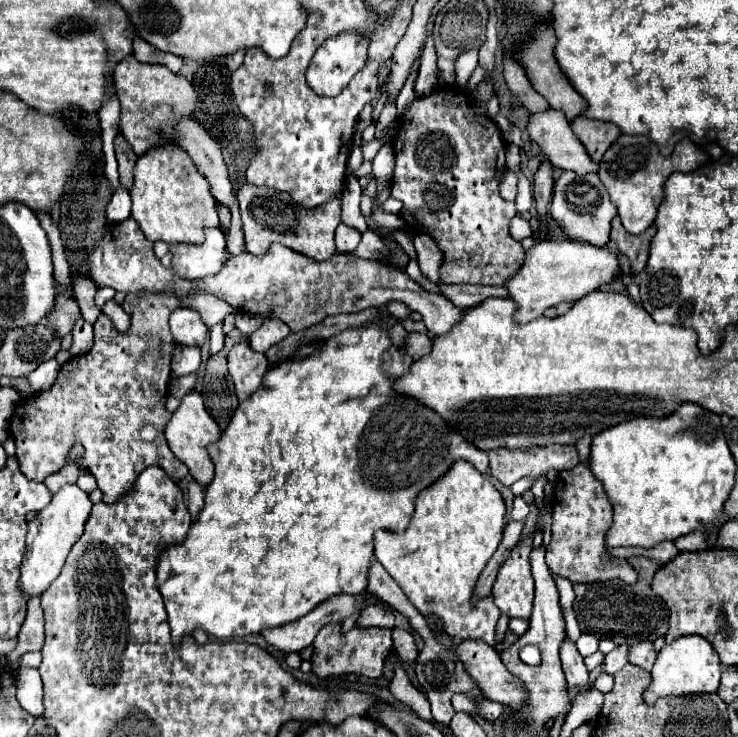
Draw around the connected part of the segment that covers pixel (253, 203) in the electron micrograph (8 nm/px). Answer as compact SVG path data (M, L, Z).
M244 185L238 189L238 203L244 223L244 239L246 239L246 251L252 255L264 255L272 243L282 243L288 249L312 257L314 261L326 261L336 253L334 245L334 231L340 223L340 211L342 201L330 199L328 203L322 203L320 207L296 207L292 215L292 197L282 191L274 191L270 187L256 187L256 185Z

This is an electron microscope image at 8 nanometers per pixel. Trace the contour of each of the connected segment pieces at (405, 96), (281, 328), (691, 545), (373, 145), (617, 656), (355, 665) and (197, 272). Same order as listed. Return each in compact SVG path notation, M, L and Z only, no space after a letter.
M419 69L411 74L406 83L404 84L404 87L400 90L400 93L398 94L398 97L396 99L396 108L397 108L397 114L398 116L403 115L409 108L411 102L416 98L416 94L414 91L414 83L418 76Z
M266 319L262 323L262 327L248 337L248 345L254 347L254 351L264 353L264 351L268 351L268 347L282 341L288 335L288 331L290 331L288 325L280 323L280 319Z
M702 533L684 535L684 537L676 539L674 545L678 551L704 551L704 549L708 549L706 547L706 535L702 535Z
M380 138L373 139L370 143L360 145L363 160L364 161L373 161L377 153L379 152L380 148L383 146Z
M618 647L618 649L610 651L602 659L602 671L604 673L616 673L618 669L622 669L628 663L626 657L628 657L628 647Z
M330 623L320 629L320 633L314 639L314 653L312 653L312 673L316 673L320 679L326 679L330 675L364 675L370 679L378 679L382 675L384 661L392 649L392 629L384 627L368 627L362 629L354 625L346 635L342 633L342 623Z
M220 229L206 231L202 245L172 245L172 269L184 279L202 279L216 275L230 255L226 253L224 233Z

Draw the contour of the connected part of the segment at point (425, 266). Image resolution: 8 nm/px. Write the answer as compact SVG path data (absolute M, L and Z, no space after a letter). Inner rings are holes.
M418 233L414 237L414 247L416 247L416 253L418 253L418 263L420 263L422 273L434 285L440 285L438 267L440 267L440 261L442 261L442 251L436 245L436 241L430 235L426 235L426 233Z

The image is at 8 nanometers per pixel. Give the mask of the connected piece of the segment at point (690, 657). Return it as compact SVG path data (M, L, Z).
M686 635L662 647L650 673L652 673L652 681L644 691L644 701L648 705L654 705L656 699L668 697L668 695L716 693L720 675L722 675L722 663L714 653L712 645L708 643L708 639L702 639L700 635Z

